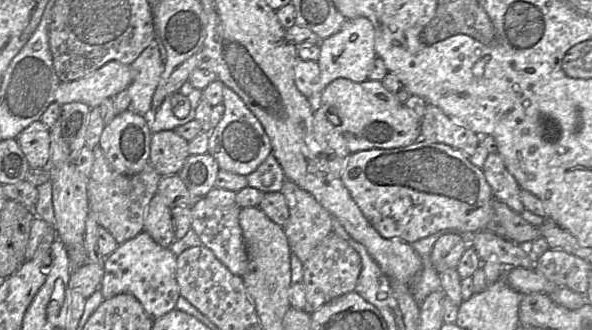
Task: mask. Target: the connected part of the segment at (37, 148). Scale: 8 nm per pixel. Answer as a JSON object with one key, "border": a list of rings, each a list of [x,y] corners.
{"border":[[[40,120],[32,122],[16,138],[31,168],[48,168],[50,158],[50,128]]]}

